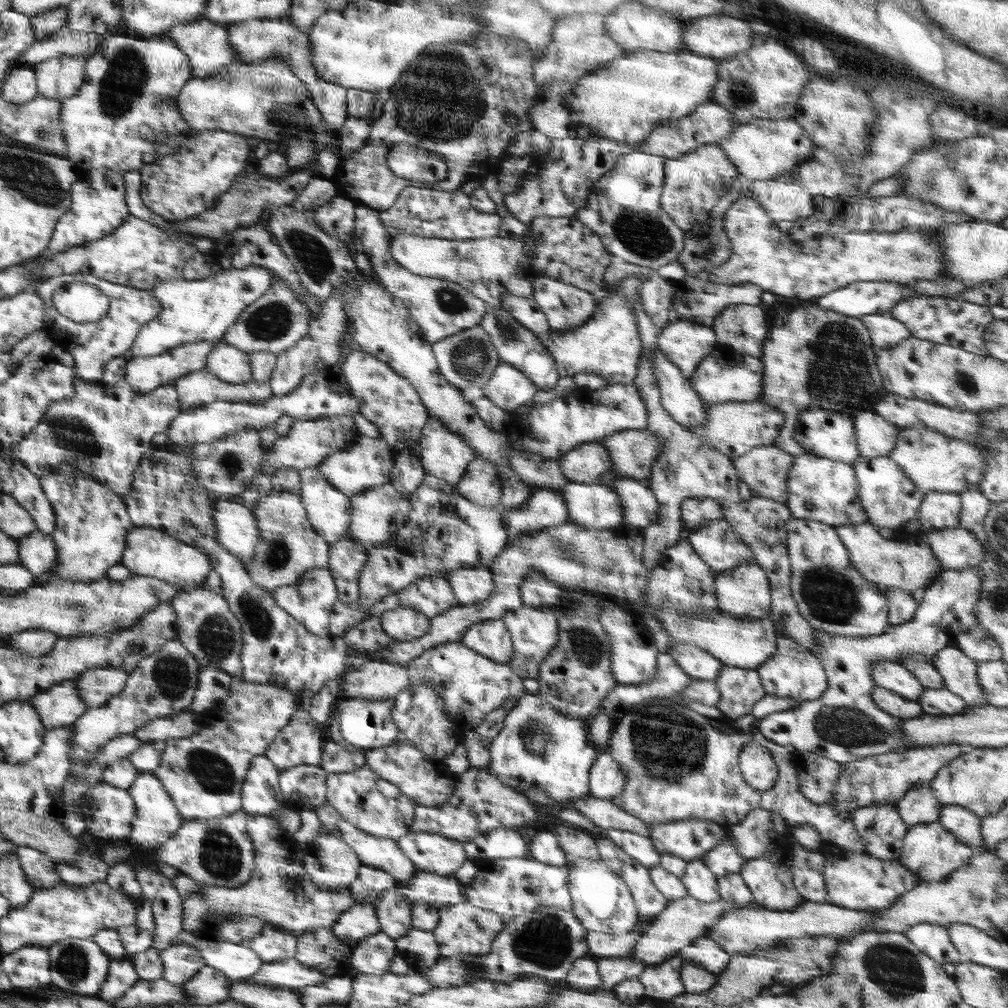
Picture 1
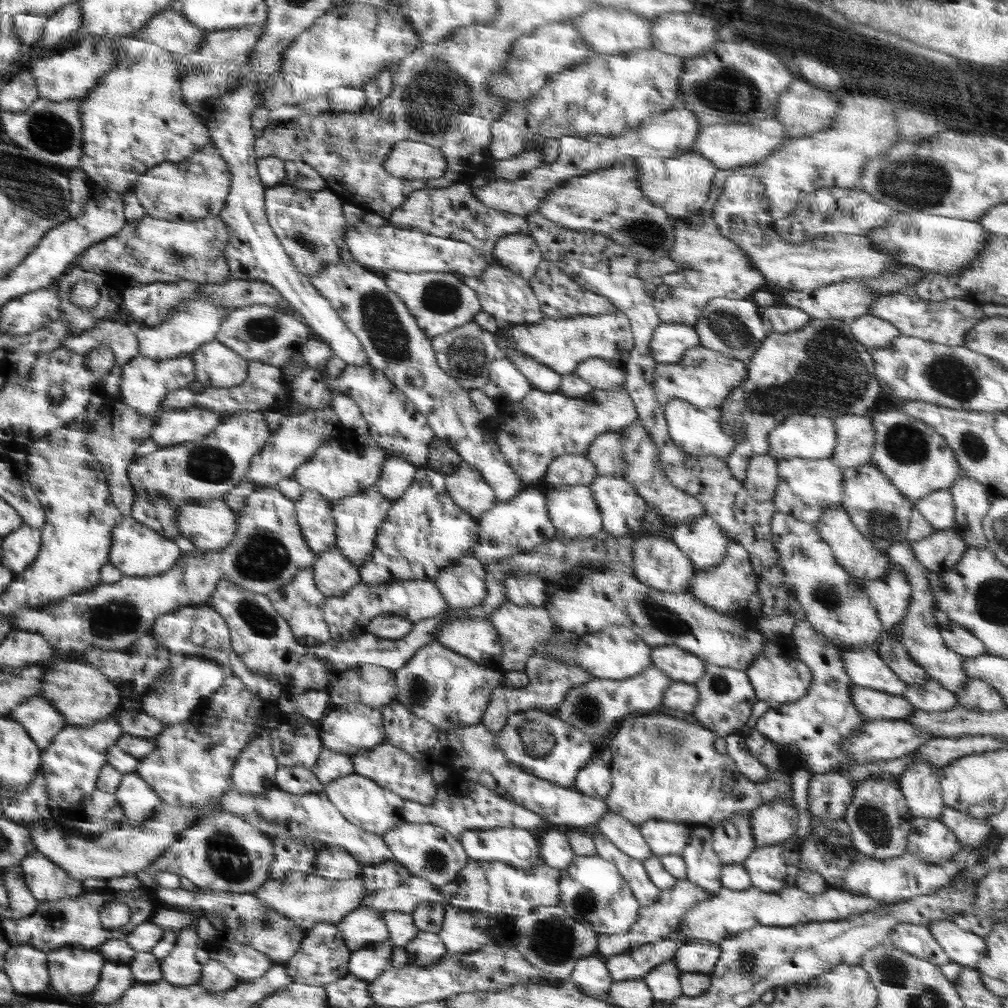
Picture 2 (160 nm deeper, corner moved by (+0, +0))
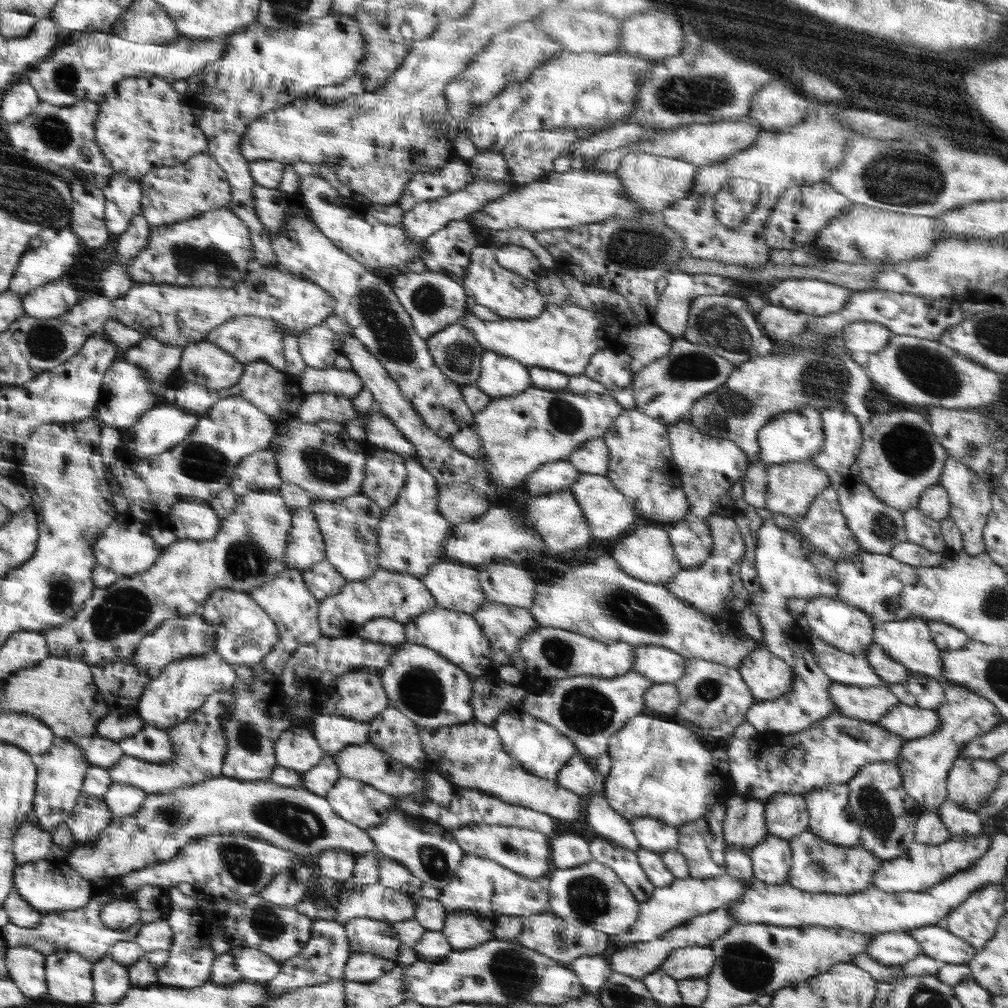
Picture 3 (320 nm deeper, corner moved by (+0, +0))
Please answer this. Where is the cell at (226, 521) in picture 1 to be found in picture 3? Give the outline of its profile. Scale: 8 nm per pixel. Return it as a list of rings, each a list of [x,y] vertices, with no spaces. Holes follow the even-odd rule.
[[[185,500],[171,507],[163,522],[174,530],[177,539],[212,540],[222,527],[222,520],[208,501]]]

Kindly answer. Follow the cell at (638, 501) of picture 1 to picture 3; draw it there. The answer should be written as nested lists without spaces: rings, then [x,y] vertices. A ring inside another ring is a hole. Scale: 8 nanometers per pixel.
[[[580,473],[568,489],[580,505],[592,538],[617,539],[619,534],[635,527],[638,515],[635,513],[632,499],[624,496],[606,475]]]

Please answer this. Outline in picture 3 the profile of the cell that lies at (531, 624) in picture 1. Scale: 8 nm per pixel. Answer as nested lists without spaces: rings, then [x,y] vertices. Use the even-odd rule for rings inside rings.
[[[488,600],[471,615],[486,635],[489,657],[498,667],[511,664],[522,638],[540,627],[528,608]]]

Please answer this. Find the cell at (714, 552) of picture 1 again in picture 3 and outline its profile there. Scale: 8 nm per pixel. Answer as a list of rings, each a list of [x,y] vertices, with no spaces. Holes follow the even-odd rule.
[[[689,513],[682,521],[675,522],[667,530],[673,551],[684,570],[697,567],[708,558],[712,548],[710,525],[704,518]]]

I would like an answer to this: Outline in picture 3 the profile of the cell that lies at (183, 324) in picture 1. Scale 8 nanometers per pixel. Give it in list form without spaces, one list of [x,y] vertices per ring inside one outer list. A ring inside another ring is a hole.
[[[148,335],[136,346],[129,348],[121,358],[137,364],[149,376],[152,389],[162,394],[160,389],[167,384],[167,378],[171,378],[182,362],[182,348]]]

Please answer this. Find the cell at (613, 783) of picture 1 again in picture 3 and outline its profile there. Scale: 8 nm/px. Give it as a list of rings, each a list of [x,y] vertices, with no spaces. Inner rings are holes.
[[[578,754],[568,760],[554,780],[580,796],[593,795],[598,791],[602,793],[604,784],[604,777]]]

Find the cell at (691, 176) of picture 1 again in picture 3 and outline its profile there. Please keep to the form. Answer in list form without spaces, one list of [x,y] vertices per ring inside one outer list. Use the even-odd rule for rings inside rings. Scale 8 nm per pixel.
[[[629,152],[615,170],[625,191],[634,204],[644,209],[662,212],[681,198],[684,198],[692,188],[698,166],[690,164],[680,158],[656,156],[643,152]]]

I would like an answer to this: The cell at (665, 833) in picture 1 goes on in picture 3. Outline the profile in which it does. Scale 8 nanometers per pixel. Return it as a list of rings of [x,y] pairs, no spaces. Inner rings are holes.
[[[636,817],[631,820],[634,836],[641,848],[659,854],[667,850],[678,849],[680,829],[650,817]]]

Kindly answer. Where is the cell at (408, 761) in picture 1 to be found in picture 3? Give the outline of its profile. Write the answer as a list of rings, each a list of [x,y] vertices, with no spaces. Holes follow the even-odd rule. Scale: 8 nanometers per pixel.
[[[370,742],[348,745],[332,757],[341,777],[345,776],[346,778],[360,780],[360,782],[369,784],[376,790],[394,797],[396,795],[408,797],[414,793],[423,793],[423,779],[420,770],[406,766],[399,760],[394,760]]]

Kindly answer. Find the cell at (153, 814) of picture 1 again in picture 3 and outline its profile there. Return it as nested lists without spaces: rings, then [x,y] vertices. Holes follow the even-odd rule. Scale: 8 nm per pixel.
[[[122,782],[112,783],[106,795],[102,797],[114,818],[128,817],[139,811],[147,800],[147,792]]]

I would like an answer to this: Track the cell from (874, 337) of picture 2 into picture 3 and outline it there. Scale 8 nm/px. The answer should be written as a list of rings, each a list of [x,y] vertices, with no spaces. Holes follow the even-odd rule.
[[[860,320],[843,327],[843,344],[849,354],[882,350],[894,334],[879,322]]]

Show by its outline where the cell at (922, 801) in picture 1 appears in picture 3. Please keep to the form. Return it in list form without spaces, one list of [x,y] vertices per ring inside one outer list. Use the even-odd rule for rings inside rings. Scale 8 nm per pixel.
[[[942,682],[942,685],[945,699],[935,709],[939,716],[939,727],[927,737],[906,741],[894,760],[902,777],[904,790],[916,799],[926,812],[936,812],[947,800],[946,777],[964,745],[1003,722],[1003,717],[996,707],[983,696],[952,682]]]

